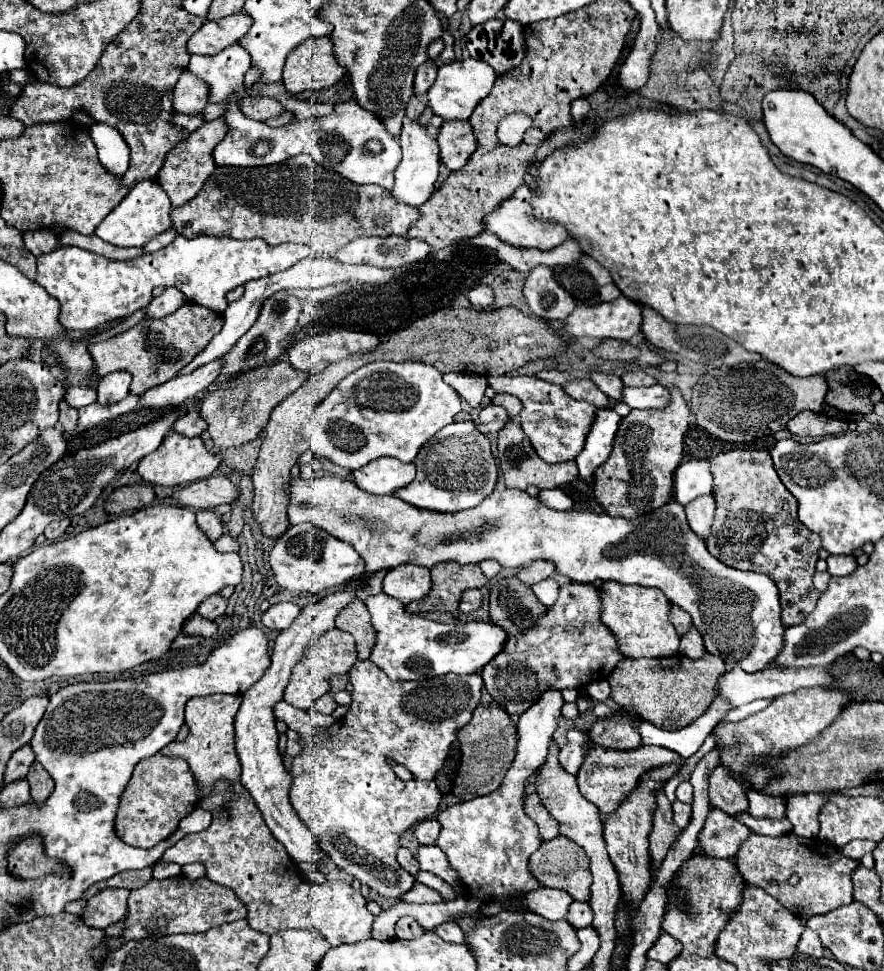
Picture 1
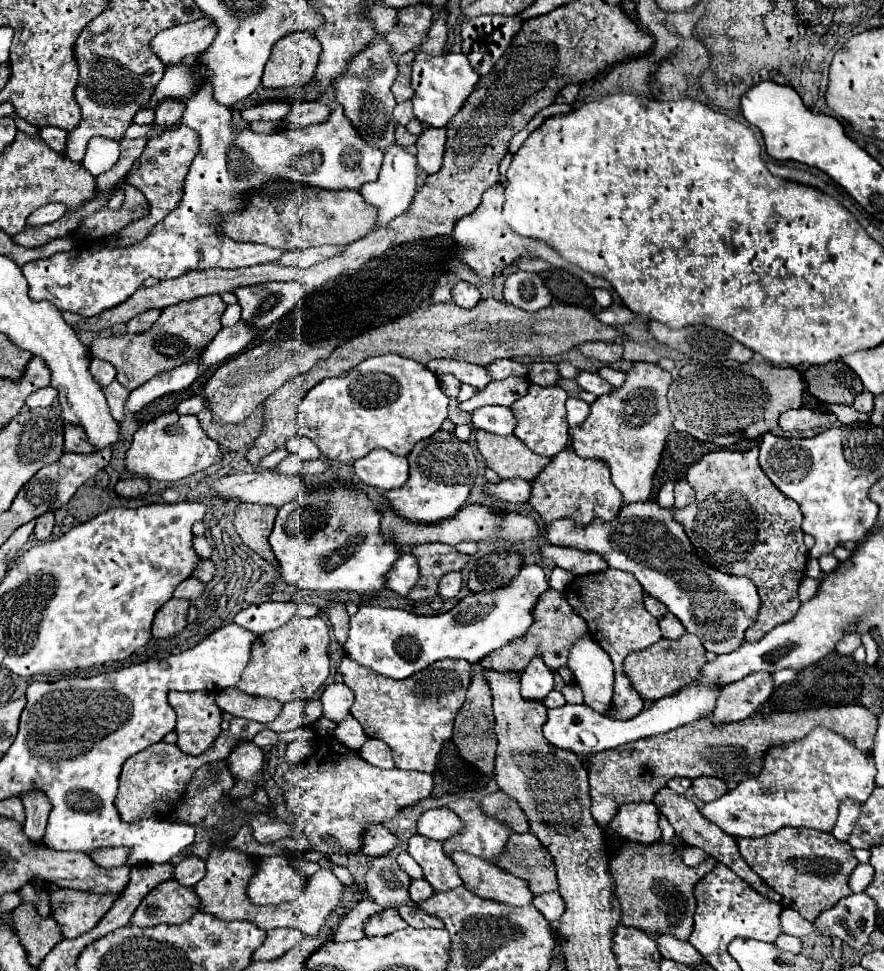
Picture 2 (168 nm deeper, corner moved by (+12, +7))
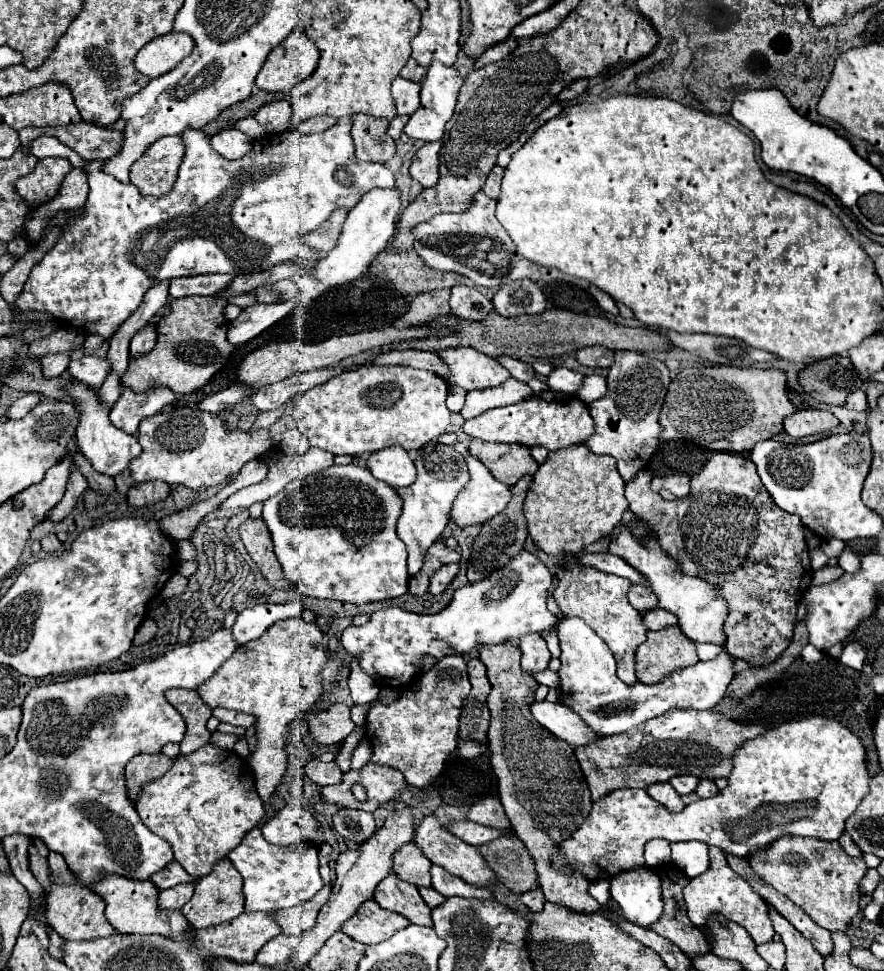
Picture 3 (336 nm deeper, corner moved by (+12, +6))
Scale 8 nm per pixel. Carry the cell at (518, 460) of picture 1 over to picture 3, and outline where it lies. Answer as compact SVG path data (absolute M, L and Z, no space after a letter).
M472 441L470 453L478 461L482 461L498 481L508 485L516 485L518 479L522 479L524 475L532 475L538 469L538 463L530 455L530 449L522 449L522 445L494 445L490 441Z

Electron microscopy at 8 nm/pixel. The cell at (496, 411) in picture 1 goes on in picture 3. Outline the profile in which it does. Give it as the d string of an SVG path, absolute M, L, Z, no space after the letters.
M544 391L522 403L496 407L474 419L468 419L464 423L464 433L470 437L484 439L484 441L520 443L526 447L544 445L546 449L556 451L562 447L572 447L572 445L584 443L594 433L594 425L592 425L592 417L588 413L586 403L582 403L576 395Z

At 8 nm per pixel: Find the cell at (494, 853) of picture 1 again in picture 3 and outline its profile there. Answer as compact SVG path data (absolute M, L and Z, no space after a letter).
M524 635L520 639L520 651L522 651L522 671L528 675L536 675L544 669L548 669L550 661L550 651L546 647L546 641L538 635Z

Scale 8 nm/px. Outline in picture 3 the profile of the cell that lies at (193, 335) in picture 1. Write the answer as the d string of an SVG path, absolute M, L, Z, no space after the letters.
M190 295L172 299L168 303L168 315L164 315L158 323L158 339L154 349L142 357L130 357L128 369L122 375L122 385L136 393L152 387L170 387L178 395L192 393L206 385L210 377L224 367L232 353L232 347L226 341L226 305L228 301L222 297Z

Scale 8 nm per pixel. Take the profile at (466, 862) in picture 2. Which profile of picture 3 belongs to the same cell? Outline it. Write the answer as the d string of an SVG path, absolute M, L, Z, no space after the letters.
M432 815L424 817L424 821L420 823L420 827L416 829L414 843L424 851L424 855L426 855L432 863L442 865L448 873L464 879L464 881L470 883L470 885L478 885L478 887L492 889L492 885L496 883L496 877L494 877L492 869L486 865L486 861L484 861L482 853L478 851L478 847L468 845L468 843L460 841L458 837L454 837L452 833L448 833L448 831L444 829L444 825L440 825L440 823L436 821L436 817L432 817Z

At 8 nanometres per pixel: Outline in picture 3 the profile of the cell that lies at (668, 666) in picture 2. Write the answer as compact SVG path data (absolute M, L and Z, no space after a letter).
M680 627L650 631L646 643L636 651L636 677L642 683L658 683L670 677L674 669L686 669L698 661L696 643Z

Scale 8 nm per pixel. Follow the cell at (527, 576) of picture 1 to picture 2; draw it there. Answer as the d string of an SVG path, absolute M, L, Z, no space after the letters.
M544 546L542 556L552 558L558 568L572 572L574 576L608 570L608 564L606 564L606 560L602 560L600 554L582 552L582 550L568 548L568 546Z

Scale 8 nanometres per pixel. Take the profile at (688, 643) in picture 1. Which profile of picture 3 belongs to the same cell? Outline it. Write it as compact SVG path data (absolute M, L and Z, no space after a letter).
M656 607L656 609L648 611L648 613L644 613L644 623L648 625L650 631L660 631L660 629L666 629L666 627L678 625L678 619L676 619L674 613Z

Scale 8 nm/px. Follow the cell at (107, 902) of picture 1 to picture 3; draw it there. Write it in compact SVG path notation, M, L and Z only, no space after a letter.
M52 885L46 907L48 907L46 919L48 919L50 929L68 941L96 939L96 937L108 937L108 935L116 933L104 915L106 903L102 901L100 895L86 889L84 885Z

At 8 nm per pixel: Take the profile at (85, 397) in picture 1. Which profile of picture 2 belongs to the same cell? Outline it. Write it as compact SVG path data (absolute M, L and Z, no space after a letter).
M46 386L46 388L40 388L36 390L34 394L30 394L26 398L26 408L28 410L34 410L34 408L48 408L52 406L52 402L58 398L58 390L52 388L52 386Z

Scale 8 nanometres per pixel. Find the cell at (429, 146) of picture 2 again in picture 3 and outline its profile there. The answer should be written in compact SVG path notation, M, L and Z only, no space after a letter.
M434 141L434 143L426 143L424 147L420 147L412 159L410 165L410 175L422 183L422 187L432 187L438 181L438 151L440 151L442 143Z

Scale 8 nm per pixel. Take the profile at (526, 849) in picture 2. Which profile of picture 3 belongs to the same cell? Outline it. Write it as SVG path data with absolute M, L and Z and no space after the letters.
M506 833L492 843L482 845L480 853L488 867L496 873L498 881L510 891L528 893L538 887L536 861L514 833Z

